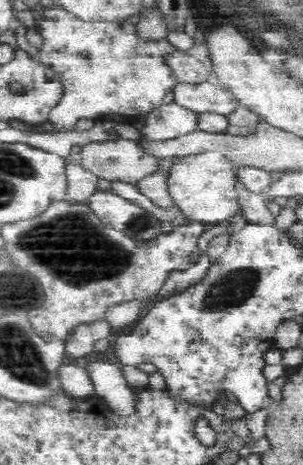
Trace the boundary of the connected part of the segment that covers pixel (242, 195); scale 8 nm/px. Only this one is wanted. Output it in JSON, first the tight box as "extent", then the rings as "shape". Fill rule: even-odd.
{"extent":[234,174,273,224],"shape":[[[234,174],[234,192],[236,202],[245,220],[254,224],[273,224],[273,215],[266,207],[266,198],[250,192],[244,183]]]}

